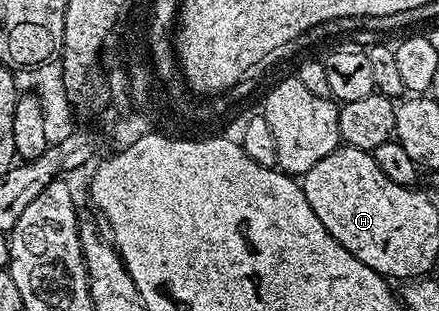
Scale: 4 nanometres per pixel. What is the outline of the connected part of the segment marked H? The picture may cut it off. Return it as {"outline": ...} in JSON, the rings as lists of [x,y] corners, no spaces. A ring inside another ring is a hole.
{"outline":[[[337,146],[328,152],[326,158],[318,162],[302,178],[302,187],[306,194],[306,202],[322,218],[322,226],[330,230],[330,234],[354,258],[366,262],[370,270],[388,278],[388,238],[396,232],[396,222],[408,222],[406,214],[412,214],[412,206],[418,206],[418,190],[415,187],[398,186],[398,182],[390,182],[386,174],[374,162],[371,152],[363,152],[357,148]],[[398,210],[408,210],[398,214]]]}

